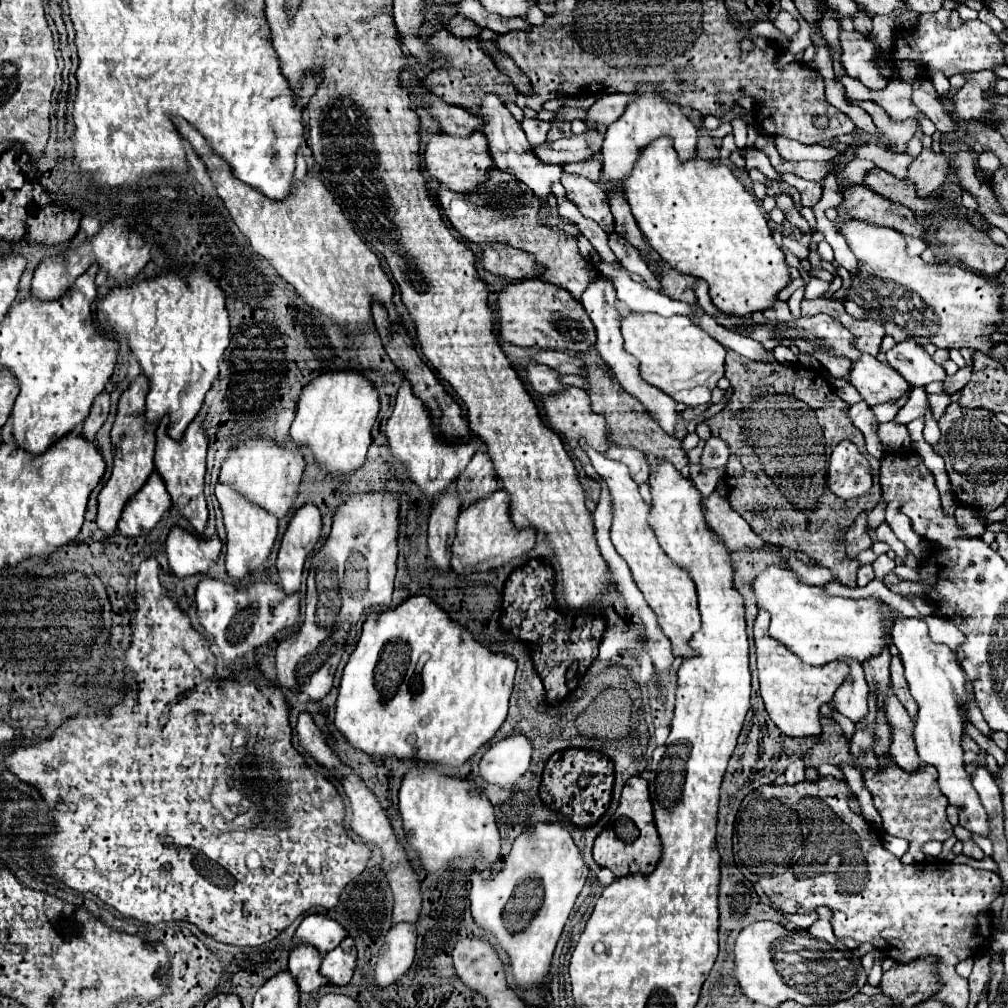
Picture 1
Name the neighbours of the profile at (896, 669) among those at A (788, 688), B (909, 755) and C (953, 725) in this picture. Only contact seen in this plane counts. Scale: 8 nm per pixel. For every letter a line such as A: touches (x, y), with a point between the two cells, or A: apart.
A: apart
B: touches (903, 705)
C: touches (908, 685)

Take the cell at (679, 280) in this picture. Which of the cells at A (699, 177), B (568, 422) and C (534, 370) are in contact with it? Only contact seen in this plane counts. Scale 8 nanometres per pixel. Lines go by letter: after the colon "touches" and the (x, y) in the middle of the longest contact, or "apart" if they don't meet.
A: touches (681, 272)
B: apart
C: apart

